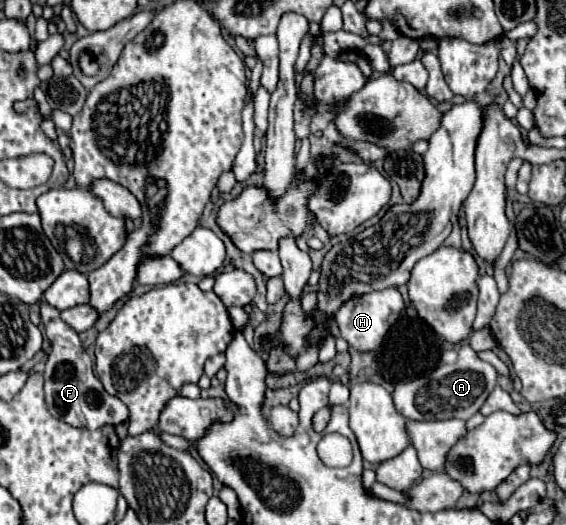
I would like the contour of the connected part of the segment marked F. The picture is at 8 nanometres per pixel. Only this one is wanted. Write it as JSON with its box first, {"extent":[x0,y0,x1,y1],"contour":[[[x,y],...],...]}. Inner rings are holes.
{"extent":[41,303,129,429],"contour":[[[41,303],[41,321],[45,325],[45,335],[51,343],[51,353],[47,355],[45,363],[45,403],[53,417],[69,423],[71,427],[83,427],[83,429],[99,429],[103,425],[119,425],[127,423],[129,411],[127,405],[113,395],[107,395],[103,389],[99,377],[93,373],[93,361],[85,353],[79,333],[67,323],[63,323],[61,313],[51,307],[49,303]]]}

